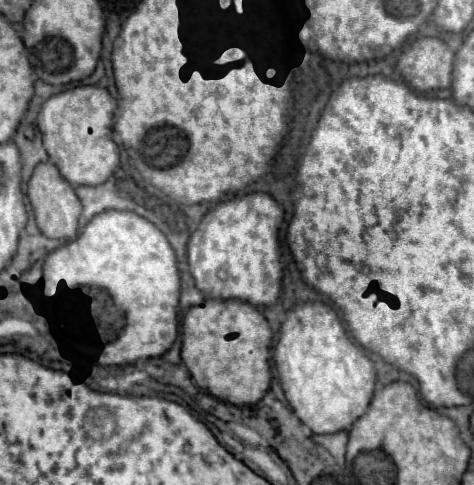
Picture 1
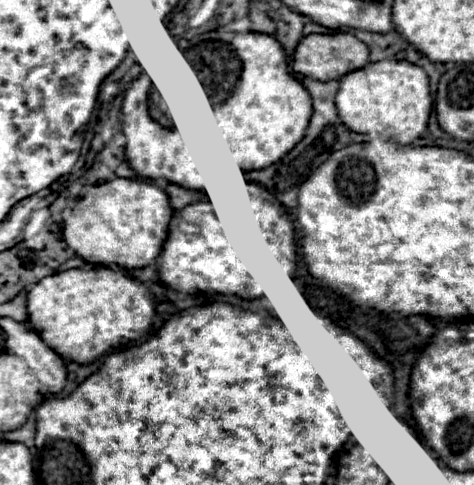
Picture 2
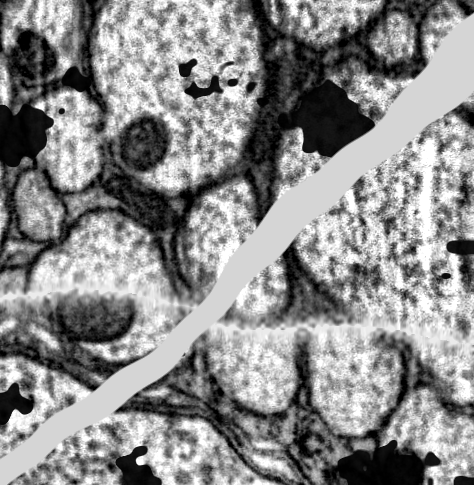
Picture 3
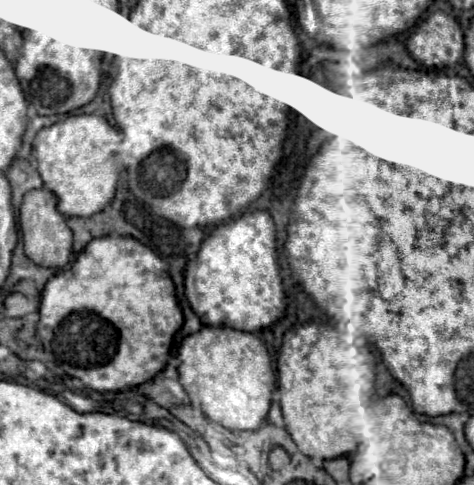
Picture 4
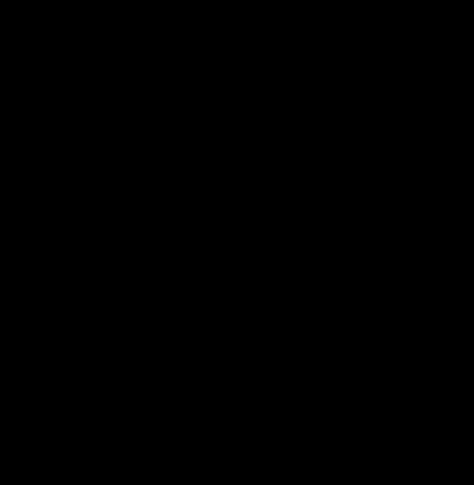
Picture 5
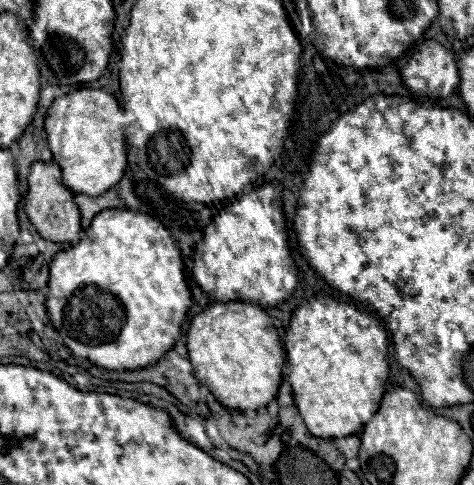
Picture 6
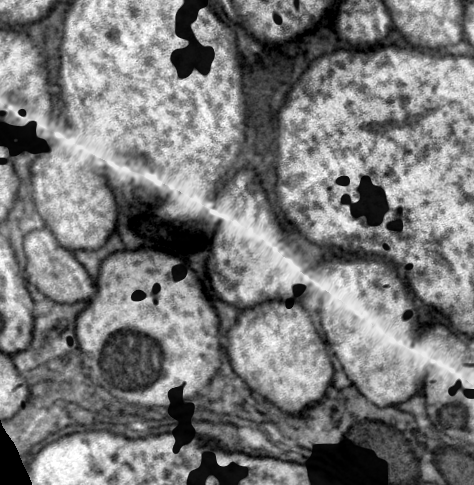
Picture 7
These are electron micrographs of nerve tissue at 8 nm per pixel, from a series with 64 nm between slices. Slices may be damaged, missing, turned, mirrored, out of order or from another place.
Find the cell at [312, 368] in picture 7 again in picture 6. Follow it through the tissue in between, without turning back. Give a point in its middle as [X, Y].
[234, 349]

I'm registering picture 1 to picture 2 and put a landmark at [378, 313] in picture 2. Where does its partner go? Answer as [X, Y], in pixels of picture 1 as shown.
[294, 105]

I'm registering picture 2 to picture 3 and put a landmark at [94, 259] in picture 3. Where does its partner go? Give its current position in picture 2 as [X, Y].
[262, 102]

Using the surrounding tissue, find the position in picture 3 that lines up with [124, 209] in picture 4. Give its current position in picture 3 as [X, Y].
[113, 184]

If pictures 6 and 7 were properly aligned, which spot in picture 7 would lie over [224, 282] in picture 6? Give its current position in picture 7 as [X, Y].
[244, 288]

